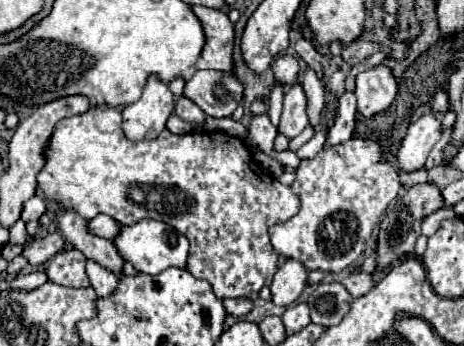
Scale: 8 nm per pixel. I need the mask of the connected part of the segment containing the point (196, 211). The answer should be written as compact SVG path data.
M91 107L83 115L59 121L45 155L47 163L37 175L37 183L49 199L57 201L61 207L75 209L85 219L105 213L121 225L133 225L141 219L157 219L175 227L179 233L185 233L191 243L189 273L197 279L205 279L213 287L217 299L259 299L259 291L271 285L279 259L269 241L269 227L285 223L301 207L299 195L295 195L289 185L263 175L243 139L221 131L217 131L217 135L175 135L169 129L163 129L153 141L129 141L121 129L121 111L111 107Z

